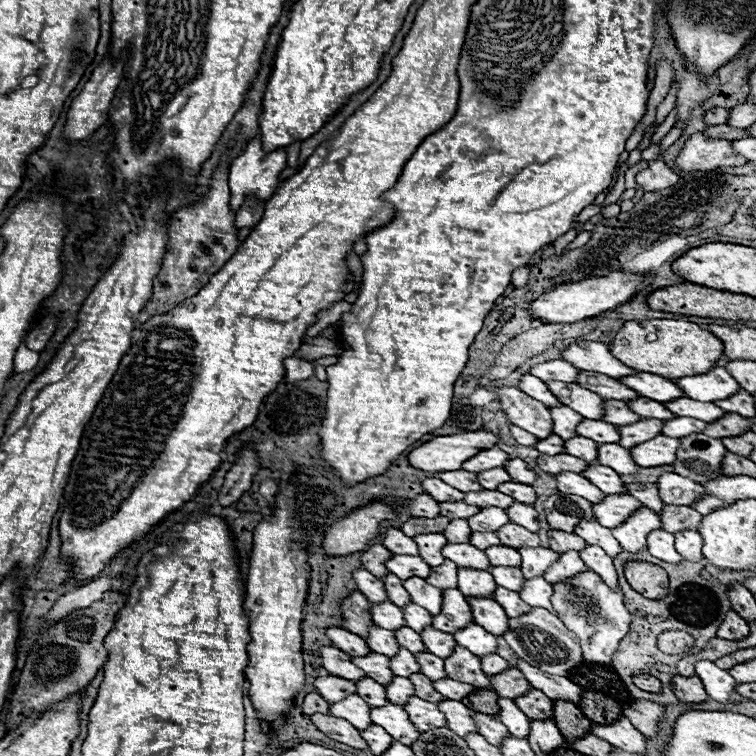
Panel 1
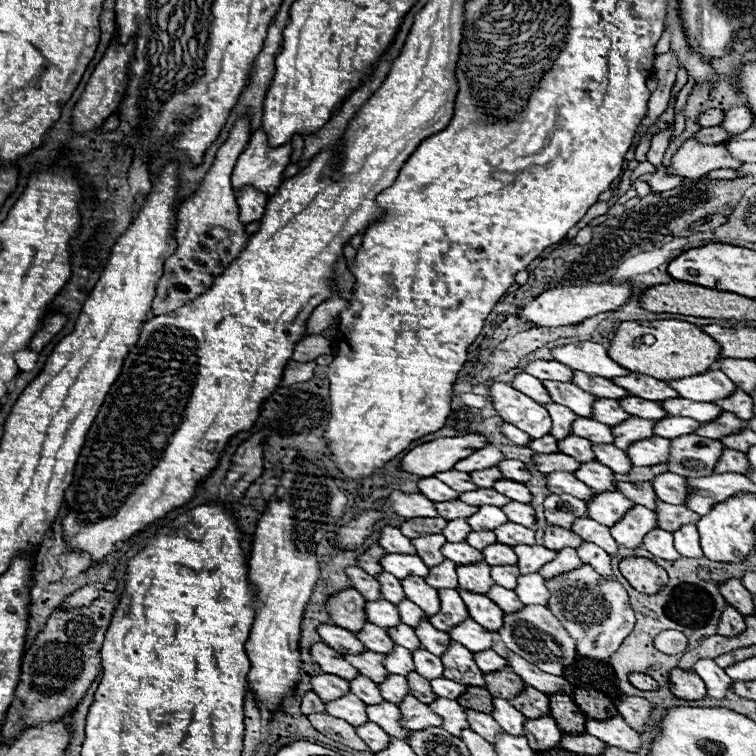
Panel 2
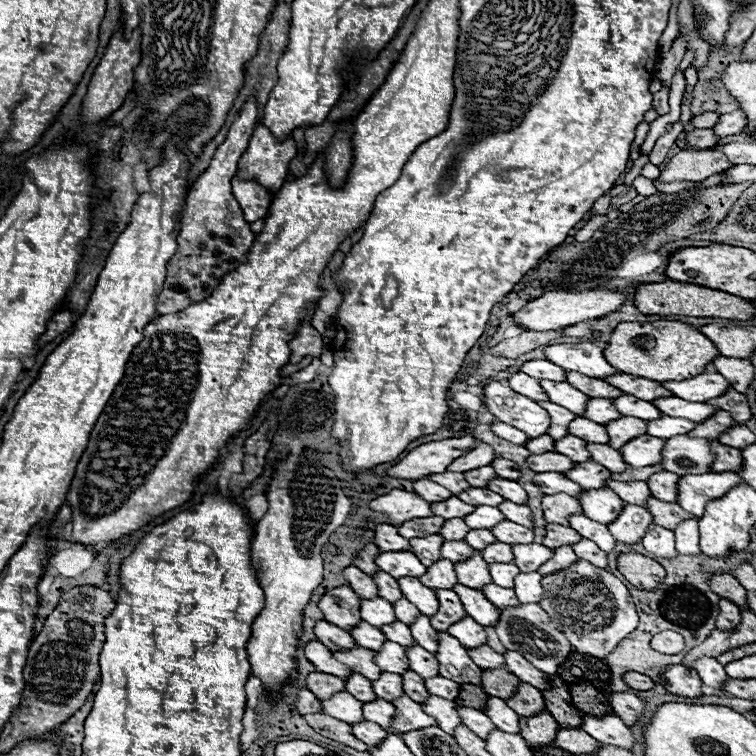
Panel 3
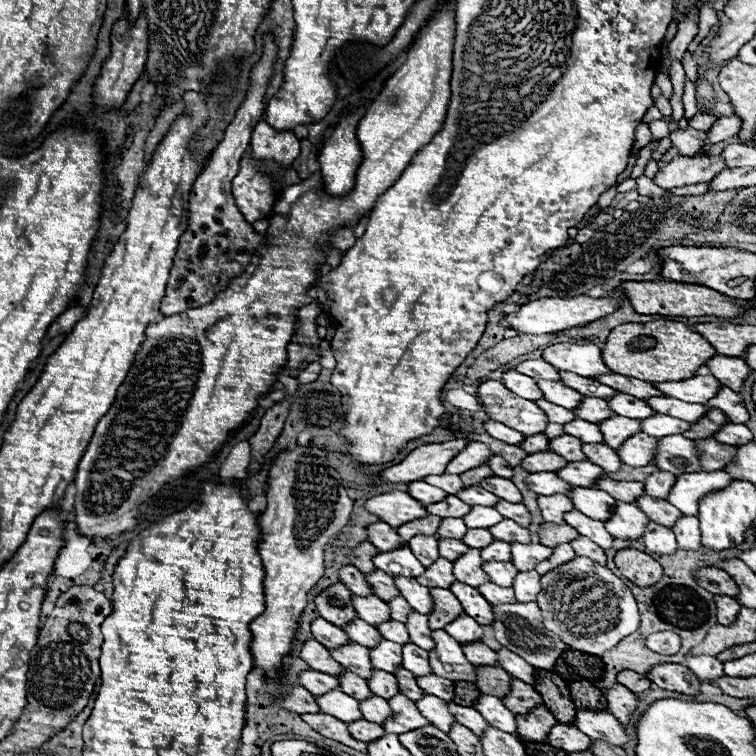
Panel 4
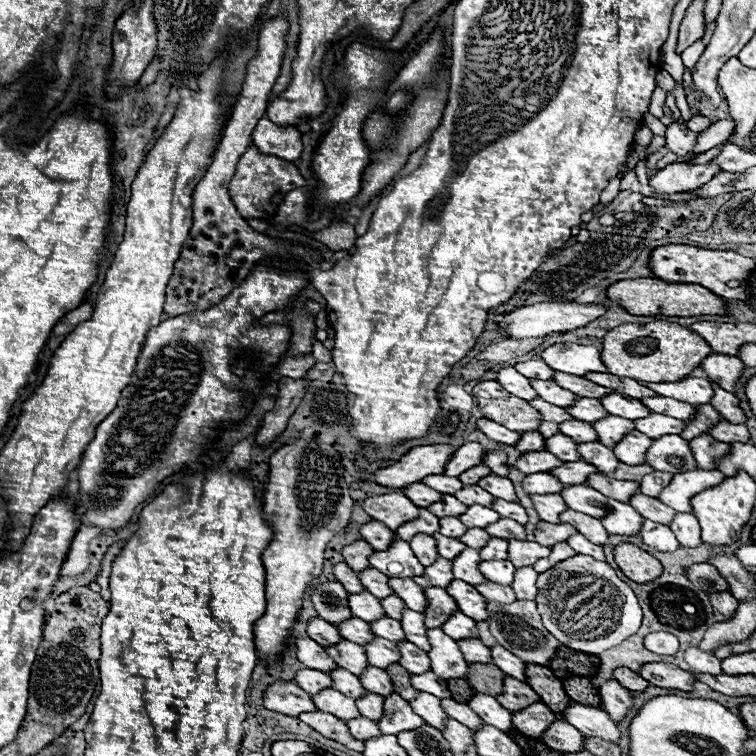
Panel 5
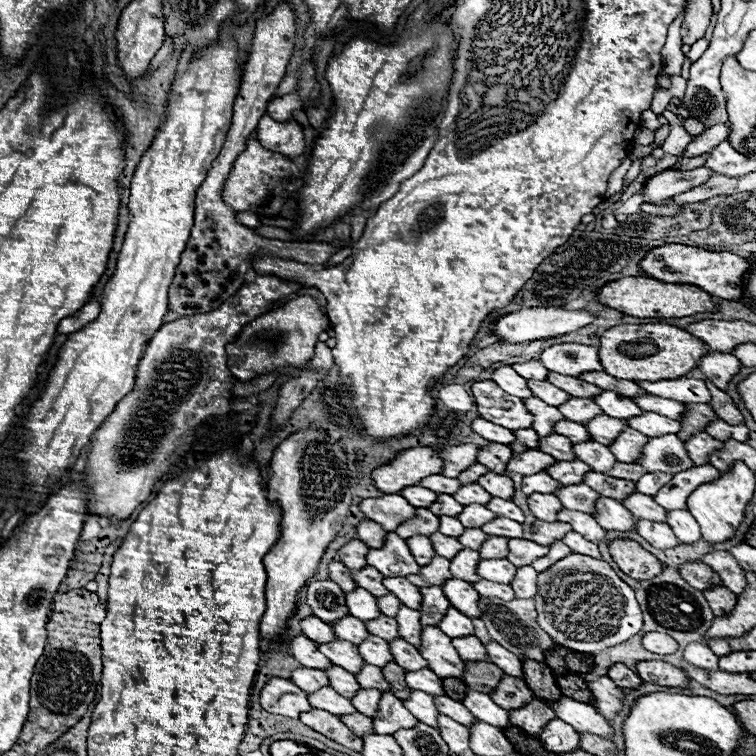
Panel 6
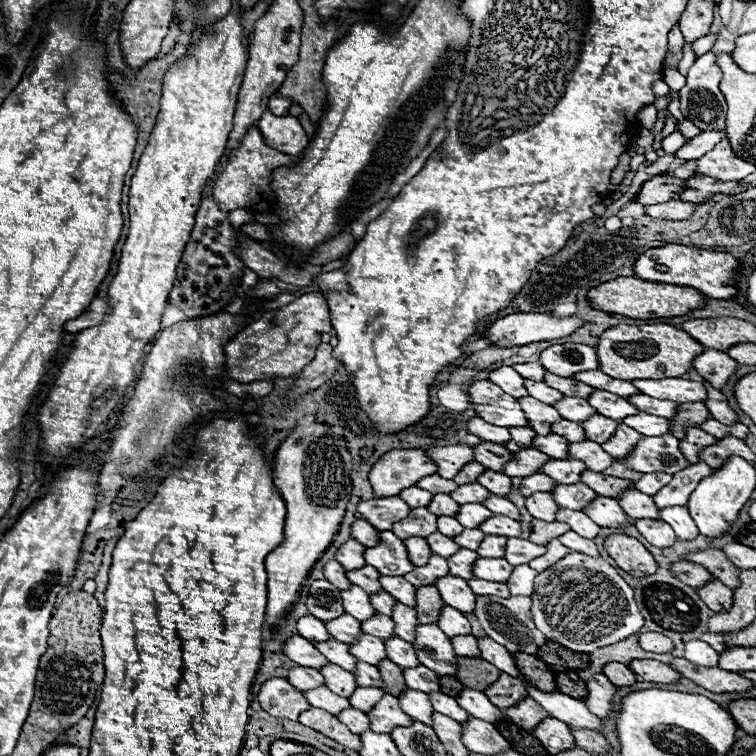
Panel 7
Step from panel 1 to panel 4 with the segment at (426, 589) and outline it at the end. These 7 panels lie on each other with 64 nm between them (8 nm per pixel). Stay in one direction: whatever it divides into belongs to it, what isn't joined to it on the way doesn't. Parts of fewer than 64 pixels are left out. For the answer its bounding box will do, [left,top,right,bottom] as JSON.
[394,578,432,614]

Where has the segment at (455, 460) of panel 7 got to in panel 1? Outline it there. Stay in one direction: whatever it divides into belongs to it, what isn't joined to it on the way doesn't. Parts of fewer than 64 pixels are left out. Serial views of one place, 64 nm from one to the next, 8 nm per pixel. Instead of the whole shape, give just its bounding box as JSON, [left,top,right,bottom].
[462,446,510,472]

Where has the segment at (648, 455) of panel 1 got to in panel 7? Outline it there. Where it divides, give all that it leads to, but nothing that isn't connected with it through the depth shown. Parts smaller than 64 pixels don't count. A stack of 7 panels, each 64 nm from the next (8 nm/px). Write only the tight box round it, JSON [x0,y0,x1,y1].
[602,422,642,458]

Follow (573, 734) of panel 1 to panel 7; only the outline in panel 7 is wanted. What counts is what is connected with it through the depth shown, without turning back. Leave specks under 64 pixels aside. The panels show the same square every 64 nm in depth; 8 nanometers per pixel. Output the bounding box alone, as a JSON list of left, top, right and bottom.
[514,652,556,692]

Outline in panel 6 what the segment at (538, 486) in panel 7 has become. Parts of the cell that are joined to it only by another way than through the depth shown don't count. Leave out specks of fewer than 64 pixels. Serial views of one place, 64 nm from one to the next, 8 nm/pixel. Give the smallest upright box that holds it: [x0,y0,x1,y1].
[522,472,560,494]

